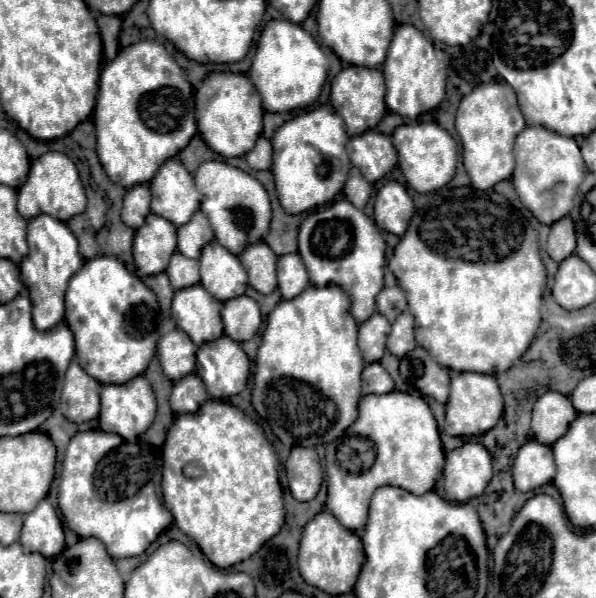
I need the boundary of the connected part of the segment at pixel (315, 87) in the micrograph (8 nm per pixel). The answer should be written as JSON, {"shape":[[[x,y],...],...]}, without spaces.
{"shape":[[[270,20],[256,44],[256,54],[248,78],[252,78],[266,112],[292,112],[310,106],[322,92],[328,76],[328,58],[318,42],[300,26],[288,20]]]}

